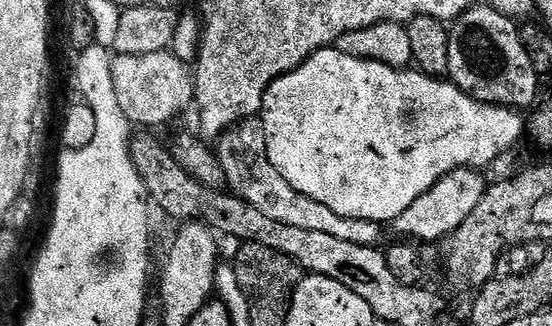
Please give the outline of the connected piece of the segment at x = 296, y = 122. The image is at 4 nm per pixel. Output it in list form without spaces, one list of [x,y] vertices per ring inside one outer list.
[[[335,46],[319,50],[311,58],[307,58],[295,70],[291,70],[285,76],[278,78],[265,92],[265,101],[261,103],[260,123],[265,129],[265,141],[267,142],[267,158],[287,182],[295,190],[307,194],[307,198],[315,198],[315,202],[323,202],[323,206],[335,210],[343,218],[359,218],[360,220],[374,220],[379,225],[392,222],[415,202],[439,178],[443,178],[448,172],[453,172],[457,168],[476,168],[485,170],[488,164],[493,164],[504,152],[509,152],[517,143],[523,140],[523,116],[522,113],[512,108],[500,108],[494,104],[481,104],[473,100],[463,90],[459,90],[457,85],[445,78],[428,76],[420,70],[410,70],[409,68],[392,68],[386,64],[380,64],[374,60],[360,60],[351,58],[343,54]]]

